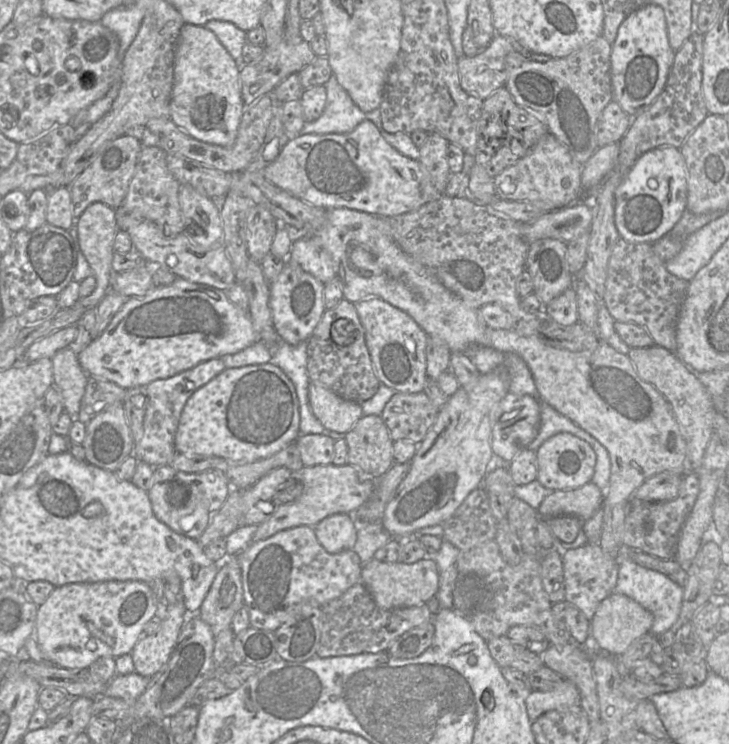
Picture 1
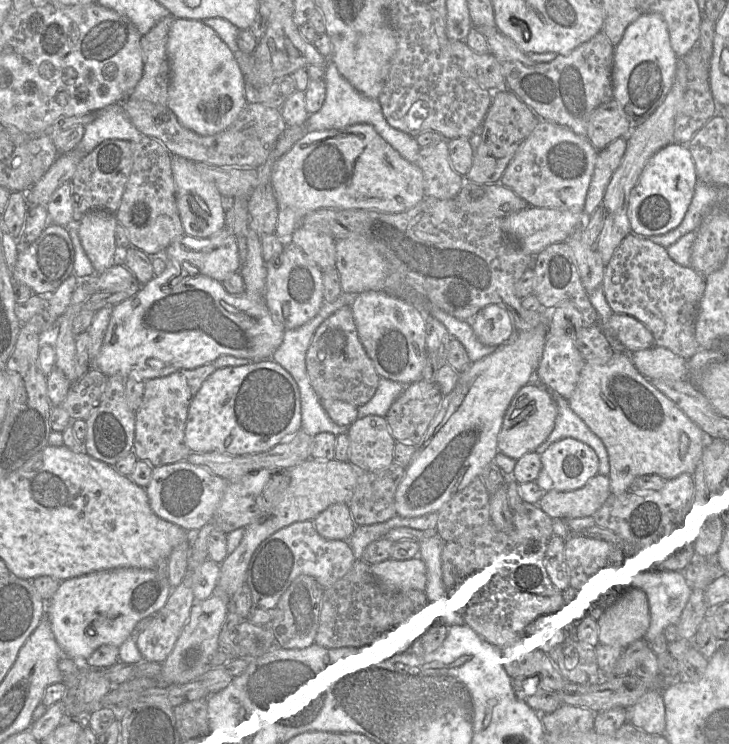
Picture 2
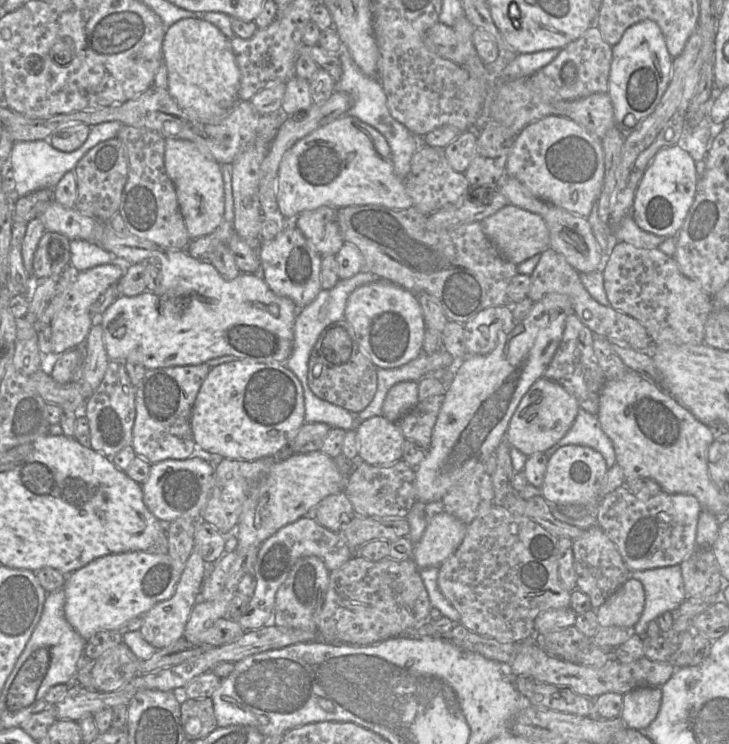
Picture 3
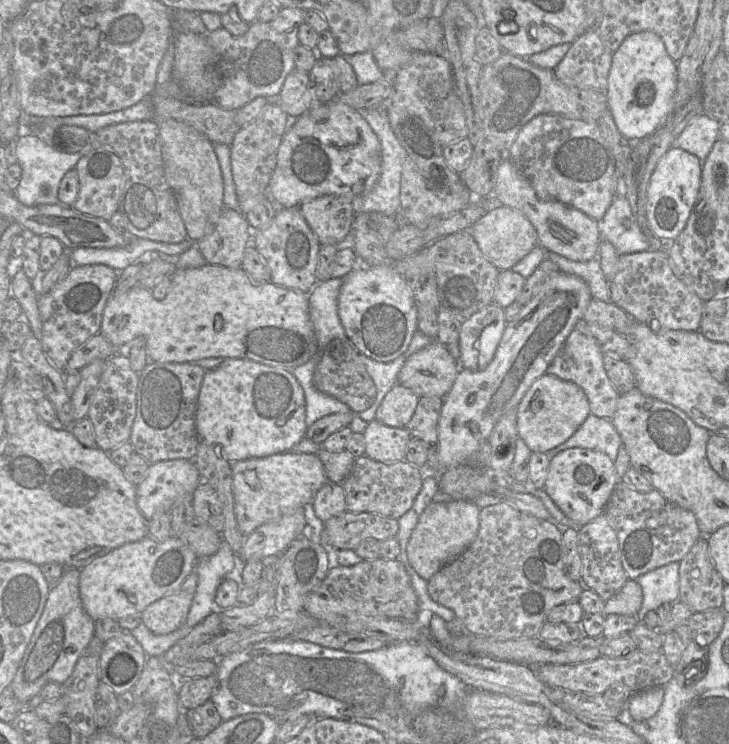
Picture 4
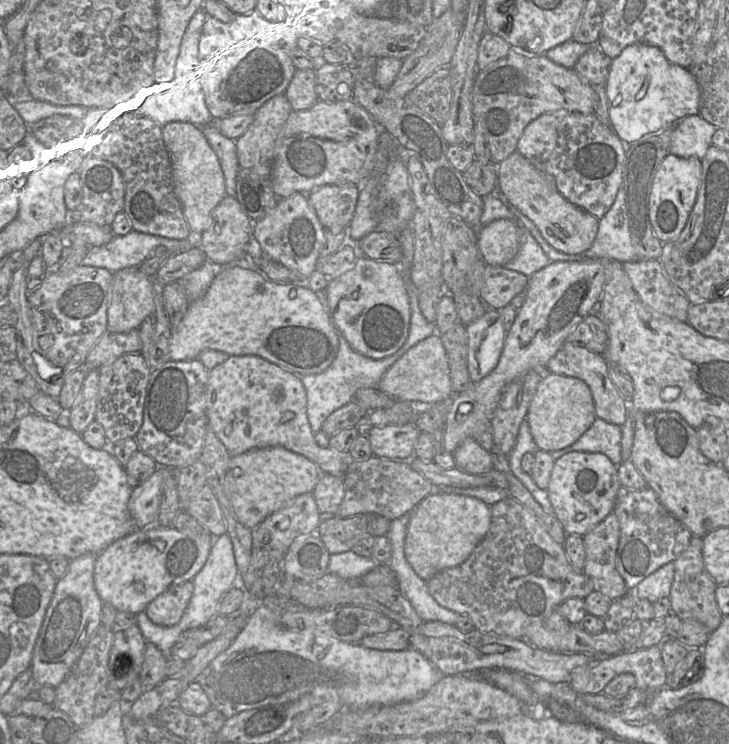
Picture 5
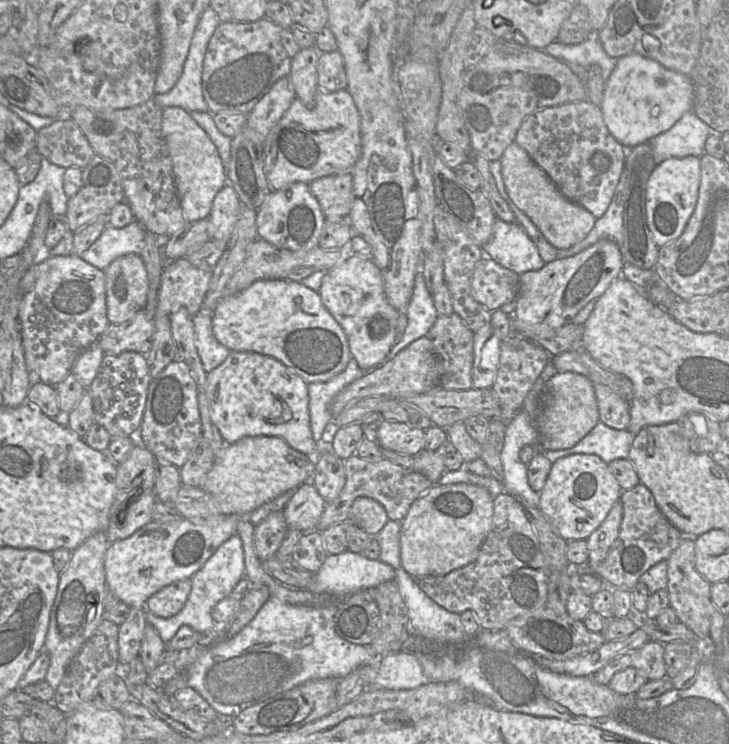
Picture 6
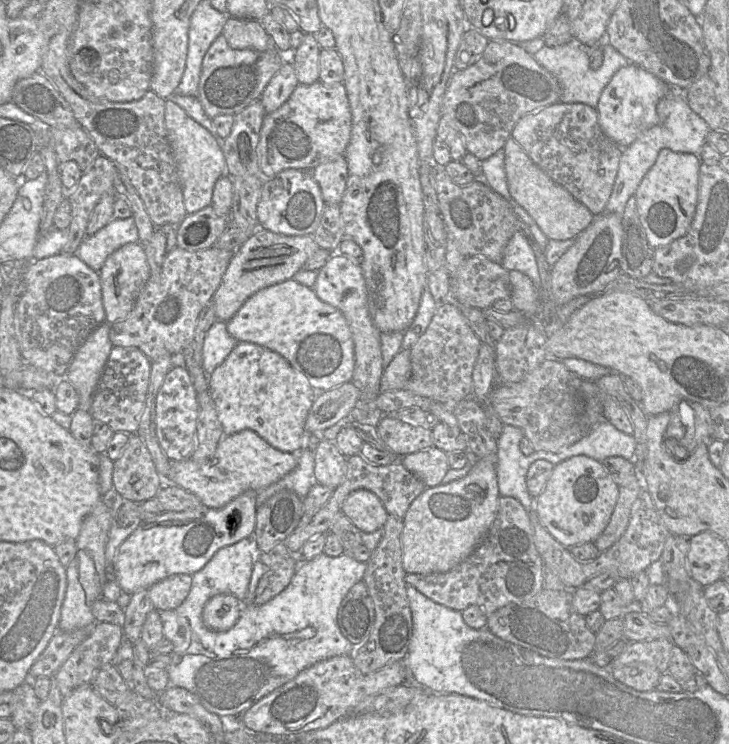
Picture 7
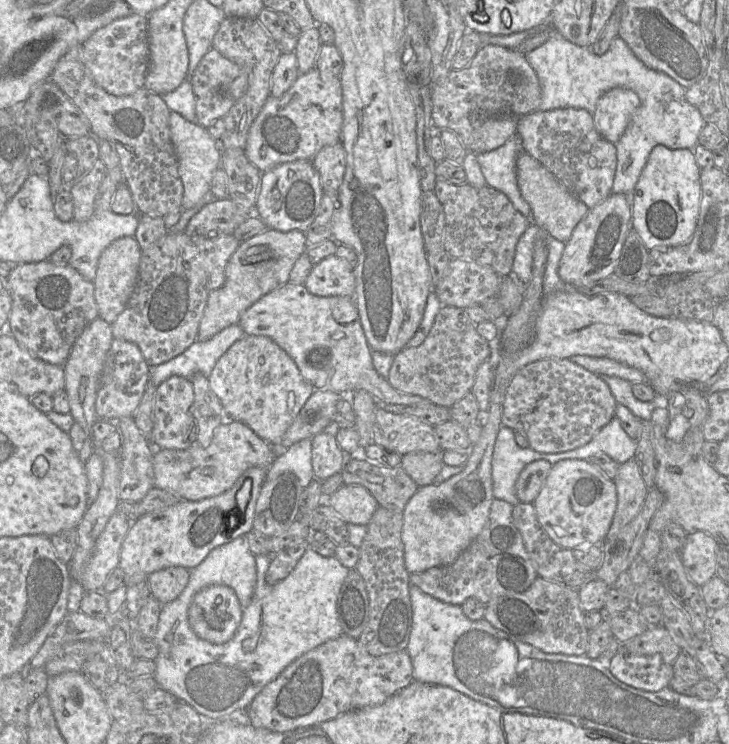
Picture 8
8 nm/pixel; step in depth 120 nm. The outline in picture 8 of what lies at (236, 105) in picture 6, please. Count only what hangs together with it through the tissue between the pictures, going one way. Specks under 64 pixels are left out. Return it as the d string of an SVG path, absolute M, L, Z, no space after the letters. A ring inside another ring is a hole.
M213 47L202 57L189 80L195 98L197 123L204 128L207 128L215 120L224 118L248 89L246 71Z

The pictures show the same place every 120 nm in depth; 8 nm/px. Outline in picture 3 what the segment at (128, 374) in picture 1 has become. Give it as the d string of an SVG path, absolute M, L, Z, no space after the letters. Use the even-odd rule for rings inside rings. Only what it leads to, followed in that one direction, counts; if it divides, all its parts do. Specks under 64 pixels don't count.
M53 199L46 207L46 209L37 217L41 219L46 231L60 233L66 236L70 241L78 239L98 244L102 246L105 250L111 252L118 260L120 260L125 265L136 264L139 262L148 262L149 260L160 261L161 281L159 287L156 290L146 290L143 293L133 297L119 296L107 308L107 310L100 317L97 318L102 325L106 353L110 360L122 360L124 362L138 363L143 365L147 370L150 370L173 366L198 365L203 364L213 358L218 358L226 355L233 355L238 358L237 360L250 360L263 363L285 363L289 358L293 347L295 318L299 309L291 299L276 295L268 287L260 273L240 273L235 279L227 281L221 276L221 274L208 260L195 259L191 257L185 250L174 250L163 247L157 245L152 241L141 239L130 233L117 234L110 226L109 222L103 222L94 217L84 215L77 211L74 207L67 208L57 203Z

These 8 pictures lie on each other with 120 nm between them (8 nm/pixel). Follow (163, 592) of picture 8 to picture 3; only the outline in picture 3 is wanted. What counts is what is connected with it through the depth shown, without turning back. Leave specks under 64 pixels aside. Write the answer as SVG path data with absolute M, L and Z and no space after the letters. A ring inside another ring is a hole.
M192 551L176 585L173 596L170 599L157 603L145 613L143 624L139 630L143 638L157 650L165 648L183 637L192 608L200 600L205 565L206 562L200 554Z

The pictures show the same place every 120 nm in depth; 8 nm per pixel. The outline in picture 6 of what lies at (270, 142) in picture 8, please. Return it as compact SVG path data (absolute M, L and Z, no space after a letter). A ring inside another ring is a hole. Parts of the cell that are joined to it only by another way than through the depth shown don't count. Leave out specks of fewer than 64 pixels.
M318 89L315 94L314 105L312 108L308 108L304 106L302 102L295 97L289 109L284 113L284 115L278 121L278 123L271 129L264 142L264 171L267 181L271 187L271 191L281 190L293 182L303 182L309 184L312 181L321 177L335 175L335 174L350 173L350 171L352 170L353 166L359 159L362 152L360 125L361 125L360 113L354 103L353 98L351 97L347 89L339 90L332 93Z

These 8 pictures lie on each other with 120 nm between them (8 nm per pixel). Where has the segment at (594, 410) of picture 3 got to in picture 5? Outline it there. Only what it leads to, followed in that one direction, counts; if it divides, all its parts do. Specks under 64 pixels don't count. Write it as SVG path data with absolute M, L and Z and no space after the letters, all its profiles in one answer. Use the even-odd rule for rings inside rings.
M565 341L561 349L547 362L545 369L548 373L574 377L585 382L593 397L596 417L621 427L626 421L629 404L623 400L612 383L608 374L608 364L603 355L590 352L583 347Z

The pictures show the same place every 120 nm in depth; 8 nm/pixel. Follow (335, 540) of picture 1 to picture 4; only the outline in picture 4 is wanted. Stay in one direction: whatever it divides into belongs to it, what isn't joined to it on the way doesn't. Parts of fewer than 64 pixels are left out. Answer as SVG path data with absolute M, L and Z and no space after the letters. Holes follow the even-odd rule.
M325 483L316 493L311 504L315 515L322 522L342 514L346 511L345 492L342 484Z

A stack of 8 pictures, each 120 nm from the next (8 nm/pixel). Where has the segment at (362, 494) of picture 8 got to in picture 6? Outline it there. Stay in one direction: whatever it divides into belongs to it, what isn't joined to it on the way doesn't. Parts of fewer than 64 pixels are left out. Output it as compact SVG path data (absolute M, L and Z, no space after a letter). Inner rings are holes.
M358 497L354 500L350 516L350 520L370 536L376 536L389 520L385 508L368 497Z

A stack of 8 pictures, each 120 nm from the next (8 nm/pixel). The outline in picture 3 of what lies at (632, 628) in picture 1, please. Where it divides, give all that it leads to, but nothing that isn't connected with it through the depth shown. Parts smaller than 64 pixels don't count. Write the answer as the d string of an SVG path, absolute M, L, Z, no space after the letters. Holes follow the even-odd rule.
M630 577L613 595L596 609L599 626L633 628L645 607L643 584Z

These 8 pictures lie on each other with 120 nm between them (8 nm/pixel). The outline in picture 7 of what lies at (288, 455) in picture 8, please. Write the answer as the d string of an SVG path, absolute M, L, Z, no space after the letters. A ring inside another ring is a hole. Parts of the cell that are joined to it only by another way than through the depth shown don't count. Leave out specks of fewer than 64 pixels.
M303 448L297 453L298 463L295 469L279 481L257 492L257 508L281 490L290 490L300 499L304 499L310 488L316 483L314 476L314 452Z

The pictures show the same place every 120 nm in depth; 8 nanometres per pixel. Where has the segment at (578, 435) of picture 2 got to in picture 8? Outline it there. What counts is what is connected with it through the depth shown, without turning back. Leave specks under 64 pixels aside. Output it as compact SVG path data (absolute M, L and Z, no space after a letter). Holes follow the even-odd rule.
M614 417L584 446L562 453L543 453L543 459L554 465L568 459L588 460L598 453L604 453L622 464L634 457L636 447L637 442L627 435L619 419Z

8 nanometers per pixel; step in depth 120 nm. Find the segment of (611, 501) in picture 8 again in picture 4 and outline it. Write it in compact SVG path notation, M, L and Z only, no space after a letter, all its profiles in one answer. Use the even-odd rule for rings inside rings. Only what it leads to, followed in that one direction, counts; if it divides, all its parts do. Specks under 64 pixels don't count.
M569 448L551 459L543 490L574 526L580 528L604 514L617 483L614 463L606 454L583 448Z

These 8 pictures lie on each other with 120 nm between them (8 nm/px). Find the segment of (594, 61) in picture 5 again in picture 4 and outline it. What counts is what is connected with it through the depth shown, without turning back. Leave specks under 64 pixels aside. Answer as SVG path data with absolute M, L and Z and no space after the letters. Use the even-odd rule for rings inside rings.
M584 31L571 43L564 58L553 69L554 74L566 85L606 93L612 55L597 31Z

